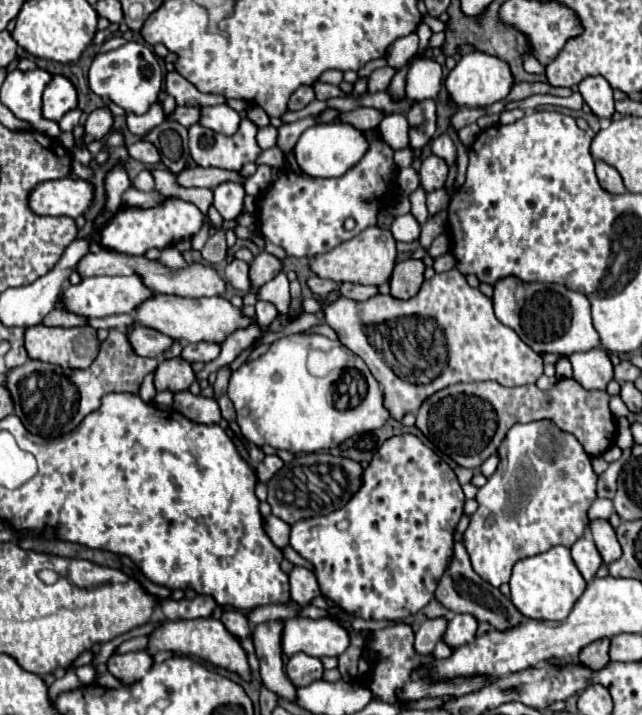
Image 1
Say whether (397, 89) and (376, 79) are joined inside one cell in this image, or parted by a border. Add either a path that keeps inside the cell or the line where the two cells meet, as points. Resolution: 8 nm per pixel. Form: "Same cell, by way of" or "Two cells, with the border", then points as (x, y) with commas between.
Two cells, with the border (388, 91), (389, 87), (391, 86), (391, 81), (393, 81), (395, 75), (400, 71), (400, 68)

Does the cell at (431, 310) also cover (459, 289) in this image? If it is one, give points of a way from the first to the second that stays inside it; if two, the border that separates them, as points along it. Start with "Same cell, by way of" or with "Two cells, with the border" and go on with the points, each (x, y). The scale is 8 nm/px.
Same cell, by way of (444, 299)

